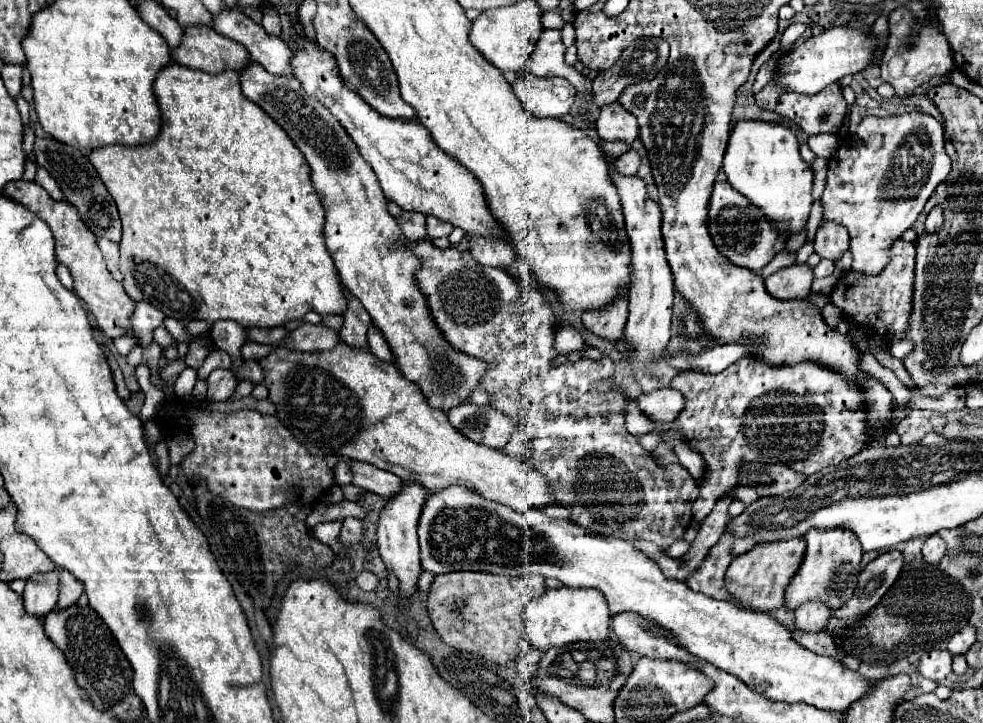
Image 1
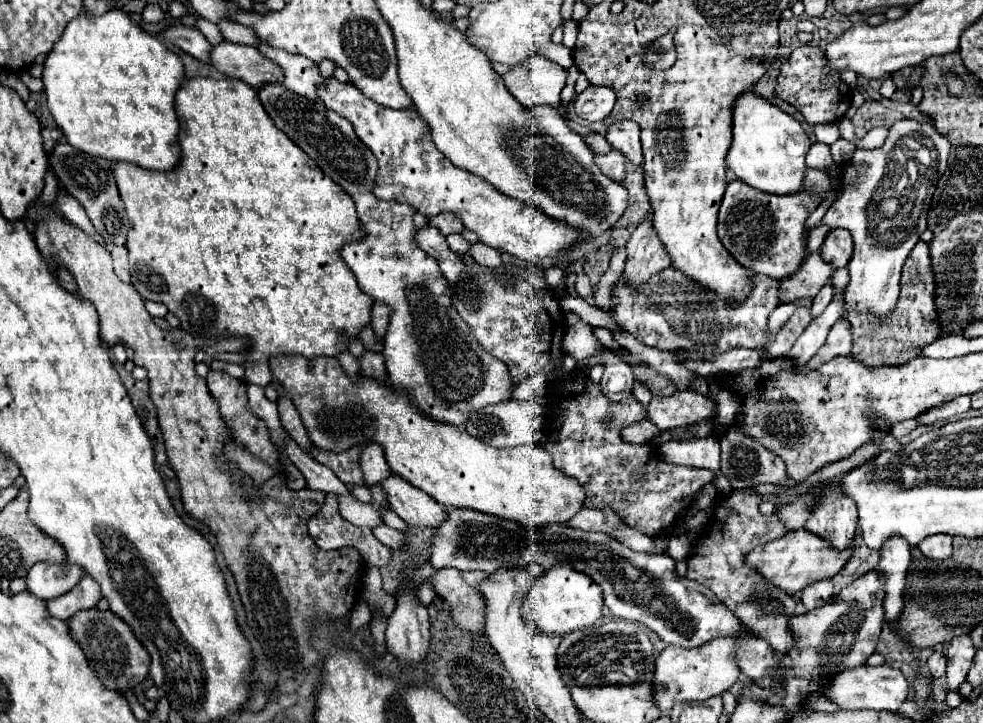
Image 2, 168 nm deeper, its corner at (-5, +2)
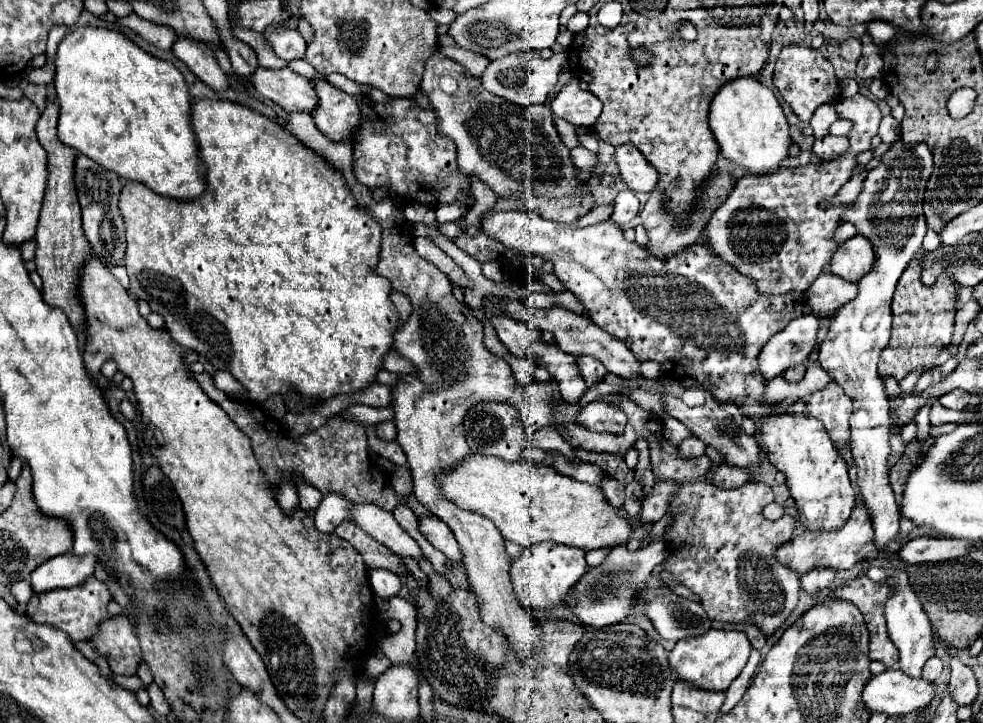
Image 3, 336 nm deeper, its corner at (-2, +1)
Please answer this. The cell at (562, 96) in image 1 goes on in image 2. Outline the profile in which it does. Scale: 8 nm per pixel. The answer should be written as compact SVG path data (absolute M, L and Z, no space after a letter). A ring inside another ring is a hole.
M529 56L525 62L511 66L509 72L505 72L503 82L507 90L525 106L535 108L549 104L553 108L561 106L561 90L565 86L567 72L547 60L545 56Z

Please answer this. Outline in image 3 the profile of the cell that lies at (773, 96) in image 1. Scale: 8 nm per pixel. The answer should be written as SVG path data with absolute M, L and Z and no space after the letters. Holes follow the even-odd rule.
M790 45L784 47L774 69L774 85L778 87L784 101L792 107L800 121L808 123L814 111L824 103L836 103L840 99L840 83L834 75L832 63L816 49L806 45Z

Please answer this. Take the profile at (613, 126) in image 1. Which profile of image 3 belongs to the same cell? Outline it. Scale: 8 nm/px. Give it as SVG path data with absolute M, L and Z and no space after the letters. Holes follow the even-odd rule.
M622 143L616 147L614 159L620 169L620 177L626 181L628 189L632 191L646 191L650 193L658 181L656 169L644 161L644 155L636 149L636 145Z

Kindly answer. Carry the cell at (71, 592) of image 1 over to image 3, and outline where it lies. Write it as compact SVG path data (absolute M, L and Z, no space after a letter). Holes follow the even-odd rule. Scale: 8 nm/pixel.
M88 577L82 585L76 585L72 589L56 589L56 593L40 593L34 595L26 605L26 615L36 623L48 623L62 629L74 643L90 639L96 633L98 623L108 615L106 605L110 603L112 595L104 581L98 577Z

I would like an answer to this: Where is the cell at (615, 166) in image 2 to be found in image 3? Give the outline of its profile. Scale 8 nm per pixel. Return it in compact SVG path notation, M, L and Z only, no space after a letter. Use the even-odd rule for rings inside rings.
M576 147L570 151L572 153L572 163L578 165L582 171L590 171L590 173L598 173L600 171L600 159L596 153L584 149L584 147Z

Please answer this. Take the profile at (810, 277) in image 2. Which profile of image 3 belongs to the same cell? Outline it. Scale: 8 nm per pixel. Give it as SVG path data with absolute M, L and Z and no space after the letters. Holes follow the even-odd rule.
M822 271L816 281L804 291L806 305L816 315L832 315L832 309L838 309L852 297L856 297L856 283L844 281L842 277L836 277L828 271Z

